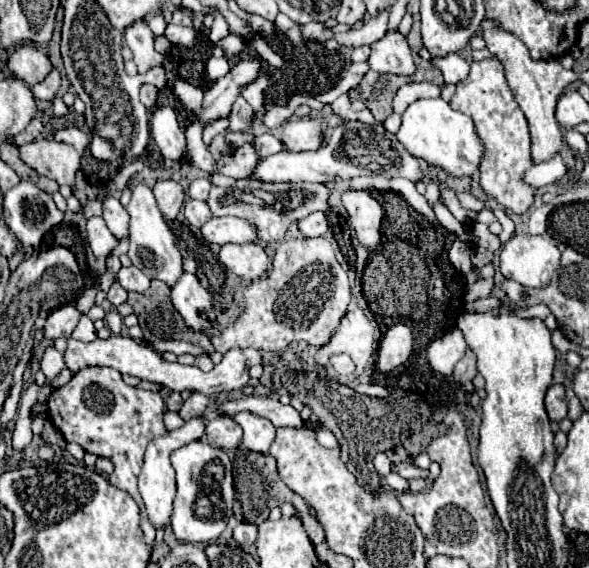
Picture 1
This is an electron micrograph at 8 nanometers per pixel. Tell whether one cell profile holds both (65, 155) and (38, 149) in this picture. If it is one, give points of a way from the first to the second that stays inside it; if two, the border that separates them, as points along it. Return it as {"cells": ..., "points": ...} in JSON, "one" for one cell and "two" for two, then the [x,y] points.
{"cells":"one","points":[[52,148]]}

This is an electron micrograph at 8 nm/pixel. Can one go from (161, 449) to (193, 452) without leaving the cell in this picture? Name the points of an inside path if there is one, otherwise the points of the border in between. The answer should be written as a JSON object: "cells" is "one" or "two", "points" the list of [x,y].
{"cells":"two","points":[[169,530],[176,496],[176,472],[170,461],[171,454],[177,448],[181,448],[181,446],[185,446],[189,442],[205,438]]}

